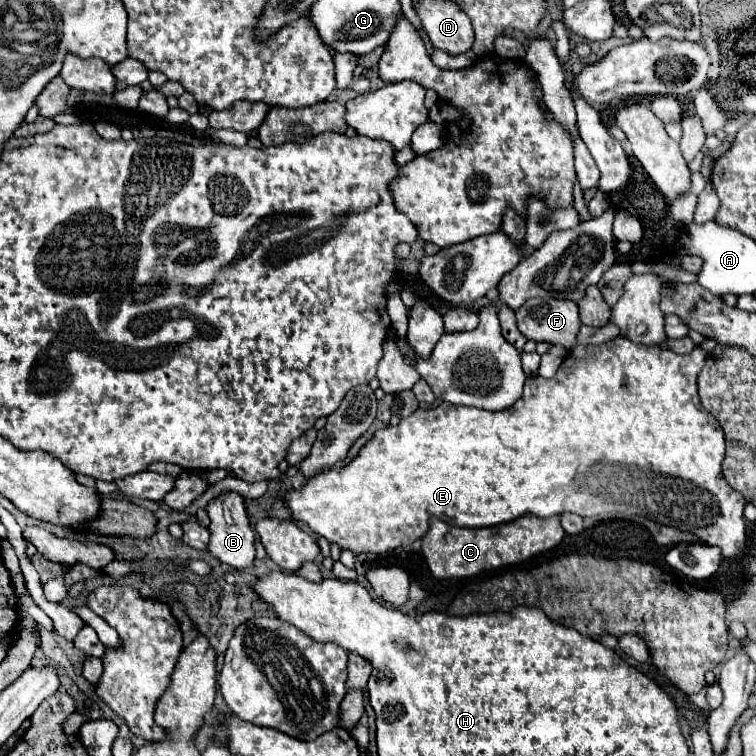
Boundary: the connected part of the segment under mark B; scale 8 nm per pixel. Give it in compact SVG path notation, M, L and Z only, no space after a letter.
M228 491L228 493L222 493L220 497L216 497L214 501L210 501L206 505L206 511L210 515L210 531L212 531L208 551L216 559L220 559L222 563L232 565L234 569L252 567L254 559L256 559L256 547L254 547L256 535L250 527L250 519L248 519L248 513L246 513L246 507L244 507L244 499L238 493Z

